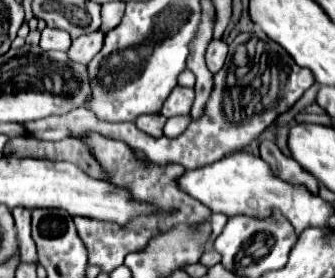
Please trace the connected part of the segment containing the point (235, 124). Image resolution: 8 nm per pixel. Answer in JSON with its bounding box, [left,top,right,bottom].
[23,29,313,169]

